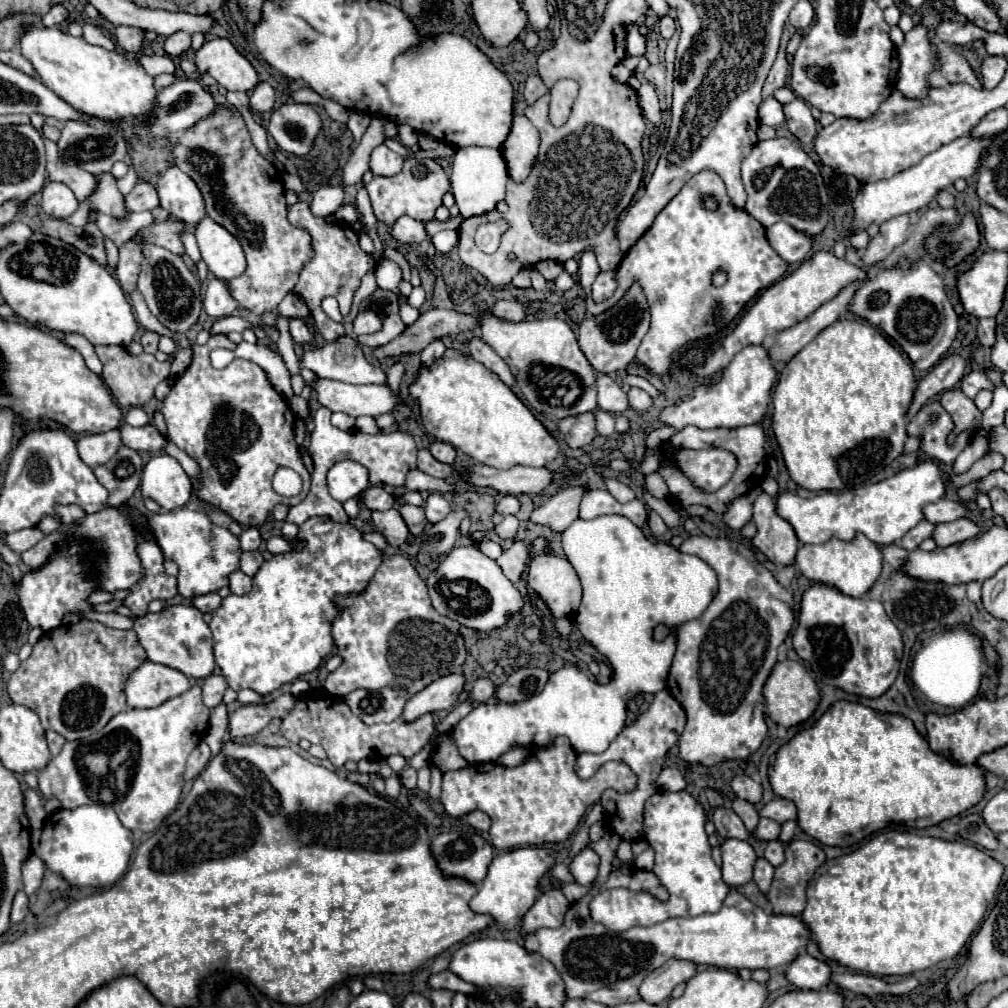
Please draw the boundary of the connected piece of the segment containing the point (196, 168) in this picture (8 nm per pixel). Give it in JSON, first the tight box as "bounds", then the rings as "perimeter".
{"bounds":[173,106,313,314],"perimeter":[[[217,106],[209,116],[185,130],[173,146],[173,158],[175,166],[189,174],[199,186],[205,198],[207,216],[227,228],[245,250],[245,274],[227,282],[231,296],[241,308],[255,314],[275,310],[283,296],[291,292],[293,284],[297,284],[301,264],[313,256],[313,250],[309,248],[309,232],[295,228],[287,220],[281,172],[257,152],[245,120],[237,110],[227,106]]]}

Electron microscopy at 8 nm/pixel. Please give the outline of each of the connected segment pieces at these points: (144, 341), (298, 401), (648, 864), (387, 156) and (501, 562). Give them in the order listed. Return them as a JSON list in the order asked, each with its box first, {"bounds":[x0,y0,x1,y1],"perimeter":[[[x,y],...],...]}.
[{"bounds":[141,332,159,354],"perimeter":[[[141,332],[141,346],[143,346],[143,350],[147,352],[147,354],[157,354],[157,344],[159,344],[159,334],[155,334],[155,332]]]},{"bounds":[289,396,309,418],"perimeter":[[[293,396],[291,400],[289,400],[289,408],[297,414],[297,418],[307,418],[307,414],[309,414],[309,408],[307,408],[307,402],[301,398],[301,396]]]},{"bounds":[635,848,653,870],"perimeter":[[[647,848],[645,852],[637,854],[635,856],[635,866],[641,868],[641,870],[651,870],[653,868],[653,850]]]},{"bounds":[371,144,405,176],"perimeter":[[[381,144],[371,154],[371,172],[375,176],[395,176],[401,172],[403,162],[405,162],[403,156]]]},{"bounds":[496,544,527,582],"perimeter":[[[512,544],[508,550],[503,551],[496,562],[511,582],[517,582],[521,578],[521,574],[525,572],[525,558],[527,558],[525,546]]]}]

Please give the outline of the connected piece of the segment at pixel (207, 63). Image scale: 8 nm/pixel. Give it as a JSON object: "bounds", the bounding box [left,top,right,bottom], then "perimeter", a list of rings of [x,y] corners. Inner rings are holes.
{"bounds":[195,38,259,92],"perimeter":[[[213,38],[195,52],[195,66],[199,74],[209,74],[219,86],[227,90],[249,92],[257,86],[259,78],[255,68],[241,56],[225,38]]]}

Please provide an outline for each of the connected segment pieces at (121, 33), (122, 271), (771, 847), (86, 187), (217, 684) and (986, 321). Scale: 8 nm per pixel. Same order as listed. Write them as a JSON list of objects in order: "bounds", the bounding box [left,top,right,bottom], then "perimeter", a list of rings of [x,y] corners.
[{"bounds":[115,26,143,54],"perimeter":[[[117,26],[115,38],[121,50],[125,50],[127,54],[137,54],[143,44],[143,30],[129,28],[129,26]]]},{"bounds":[117,238,141,294],"perimeter":[[[135,238],[129,240],[123,248],[119,248],[117,280],[127,294],[137,286],[139,264],[141,264],[141,248],[137,248],[137,238]]]},{"bounds":[765,840,785,866],"perimeter":[[[771,840],[767,842],[767,848],[765,848],[765,858],[773,864],[773,866],[779,866],[783,860],[785,860],[785,850],[783,850],[783,844],[779,840]]]},{"bounds":[45,140,97,200],"perimeter":[[[45,140],[45,148],[47,148],[47,172],[49,172],[51,180],[67,184],[73,190],[73,194],[77,196],[77,200],[85,200],[97,190],[97,176],[93,176],[81,168],[61,164],[55,142]]]},{"bounds":[203,672,227,708],"perimeter":[[[217,672],[211,674],[211,676],[207,676],[203,680],[203,704],[207,708],[215,708],[217,704],[221,704],[223,694],[225,694],[225,688],[227,688],[225,676],[221,676]]]},{"bounds":[977,318,993,346],"perimeter":[[[983,318],[977,322],[977,340],[983,346],[993,346],[993,318]]]}]

